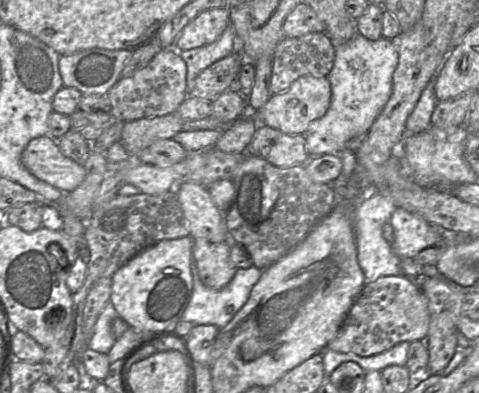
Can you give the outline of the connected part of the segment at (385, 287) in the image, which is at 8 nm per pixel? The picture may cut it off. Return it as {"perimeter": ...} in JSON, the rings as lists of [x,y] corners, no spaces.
{"perimeter":[[[404,275],[382,276],[366,282],[336,336],[324,349],[361,357],[373,356],[401,342],[426,340],[429,322],[427,298],[413,279]]]}

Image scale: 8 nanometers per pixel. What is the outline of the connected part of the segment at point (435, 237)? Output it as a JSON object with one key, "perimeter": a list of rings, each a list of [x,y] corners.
{"perimeter":[[[395,207],[389,224],[393,228],[393,252],[399,258],[412,257],[431,246],[442,246],[446,234],[421,216],[403,208]]]}

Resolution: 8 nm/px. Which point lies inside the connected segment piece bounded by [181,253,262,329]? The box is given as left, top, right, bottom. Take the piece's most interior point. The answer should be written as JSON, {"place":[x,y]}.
{"place":[207,306]}

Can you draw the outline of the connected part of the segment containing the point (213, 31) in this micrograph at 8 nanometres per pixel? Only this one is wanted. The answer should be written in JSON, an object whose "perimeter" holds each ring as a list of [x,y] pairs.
{"perimeter":[[[226,7],[208,9],[198,14],[180,32],[174,48],[185,51],[216,41],[230,22]]]}

